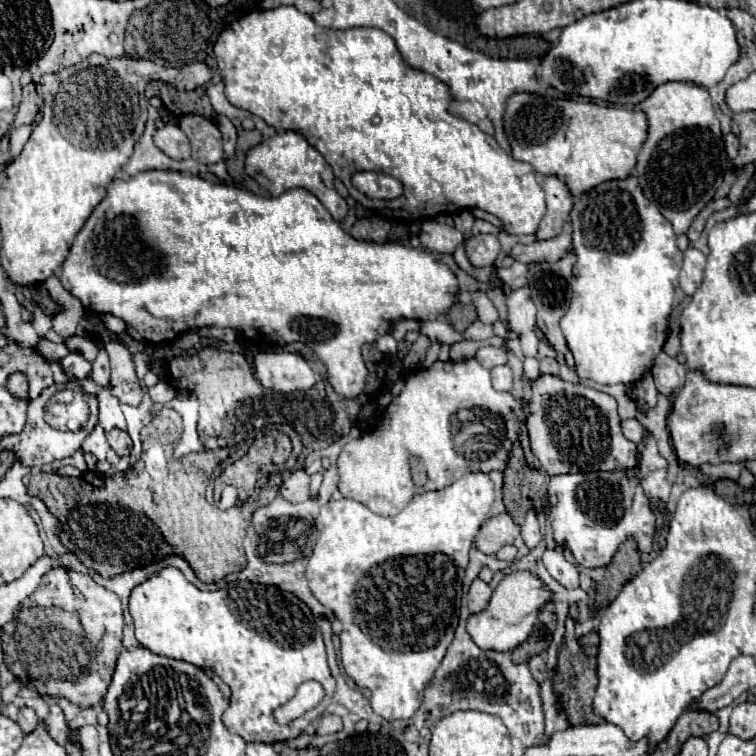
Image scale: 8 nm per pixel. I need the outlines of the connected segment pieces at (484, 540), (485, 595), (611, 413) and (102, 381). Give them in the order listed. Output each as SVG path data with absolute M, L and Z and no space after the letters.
M507 513L495 515L495 517L491 517L491 519L479 529L479 535L477 535L477 539L475 539L477 549L479 549L481 553L493 555L493 553L497 553L503 545L513 543L517 531L519 531L519 527L513 523L513 519L511 519Z
M475 579L471 583L471 589L469 589L469 611L471 613L481 613L487 607L487 603L489 603L491 593L493 591L491 591L491 587L485 581Z
M539 375L531 381L529 391L527 431L531 451L549 475L625 471L639 463L637 445L623 435L617 401L611 395L567 383L555 375Z
M101 349L97 359L93 361L93 371L91 371L91 377L101 385L101 387L107 387L109 385L109 361L107 361L107 351Z

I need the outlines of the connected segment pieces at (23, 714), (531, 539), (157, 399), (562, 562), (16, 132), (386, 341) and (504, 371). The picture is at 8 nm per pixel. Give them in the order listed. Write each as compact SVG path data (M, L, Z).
M23 707L23 709L19 709L17 723L19 723L19 727L23 729L23 733L31 733L31 729L35 729L35 725L37 725L39 721L37 721L37 715L35 715L33 709Z
M531 509L525 517L525 523L521 525L521 535L525 539L525 545L529 549L537 547L537 543L541 541L541 531L539 531L539 521L537 521L537 513Z
M159 383L159 385L149 389L149 397L151 397L153 403L167 403L175 397L175 389L167 383Z
M561 547L547 549L543 553L543 563L545 563L545 569L551 573L551 577L557 579L561 585L565 585L567 589L579 587L579 569L577 565L565 559Z
M21 125L17 129L11 129L11 155L13 157L17 157L21 153L21 149L25 147L31 131L33 131L33 125Z
M389 333L381 335L381 337L375 341L375 345L377 345L377 349L379 349L381 353L387 353L387 355L393 355L393 353L397 351L397 341L395 341Z
M501 365L501 367L493 367L491 369L491 379L493 379L493 387L497 391L511 391L511 369L509 365Z

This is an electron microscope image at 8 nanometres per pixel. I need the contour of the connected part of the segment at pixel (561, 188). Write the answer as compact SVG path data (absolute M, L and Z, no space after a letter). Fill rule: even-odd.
M541 177L541 185L547 199L547 213L535 233L537 241L555 237L561 231L561 225L569 219L569 211L573 207L573 197L559 177Z

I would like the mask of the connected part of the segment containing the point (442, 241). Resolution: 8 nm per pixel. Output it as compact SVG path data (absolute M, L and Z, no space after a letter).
M433 219L423 221L423 229L419 233L419 239L425 249L437 251L441 255L443 253L451 255L451 253L455 253L455 249L459 245L465 243L465 237L461 231L457 231L455 227L449 227L449 225L439 225Z

